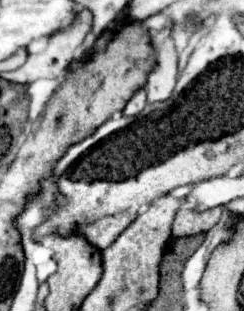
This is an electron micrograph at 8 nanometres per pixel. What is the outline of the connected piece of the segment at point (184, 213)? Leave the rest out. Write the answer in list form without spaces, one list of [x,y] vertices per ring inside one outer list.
[[[211,208],[205,212],[195,212],[195,210],[179,210],[175,214],[173,220],[173,228],[171,228],[171,240],[186,236],[193,236],[199,232],[207,232],[209,228],[213,228],[219,218],[221,218],[223,208]]]

